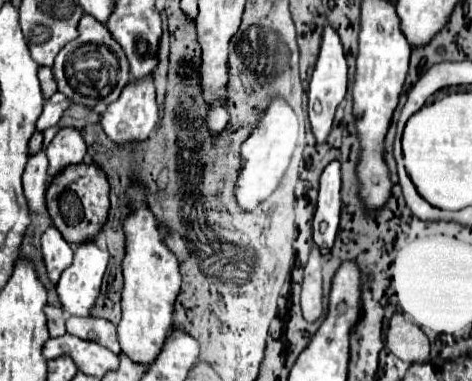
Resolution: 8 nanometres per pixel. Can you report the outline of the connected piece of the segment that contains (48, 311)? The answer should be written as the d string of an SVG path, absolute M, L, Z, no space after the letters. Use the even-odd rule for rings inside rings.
M45 305L45 317L47 317L47 329L49 329L49 337L59 337L65 333L65 319L67 315L59 309L59 307L51 307Z

